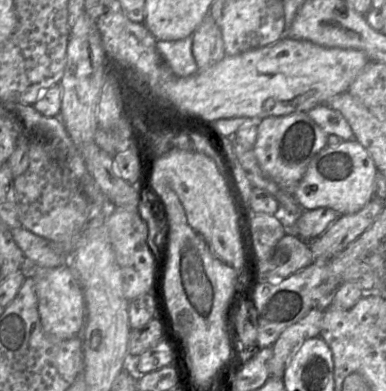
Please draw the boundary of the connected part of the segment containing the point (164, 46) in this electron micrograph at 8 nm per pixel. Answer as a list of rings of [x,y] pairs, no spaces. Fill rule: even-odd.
[[[192,36],[176,41],[157,40],[159,53],[176,76],[188,77],[199,71],[192,51],[192,40]]]

